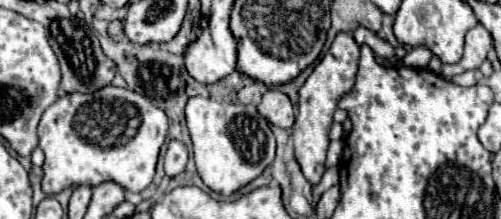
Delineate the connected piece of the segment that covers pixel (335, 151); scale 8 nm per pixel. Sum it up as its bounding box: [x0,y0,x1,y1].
[325,139,344,167]

